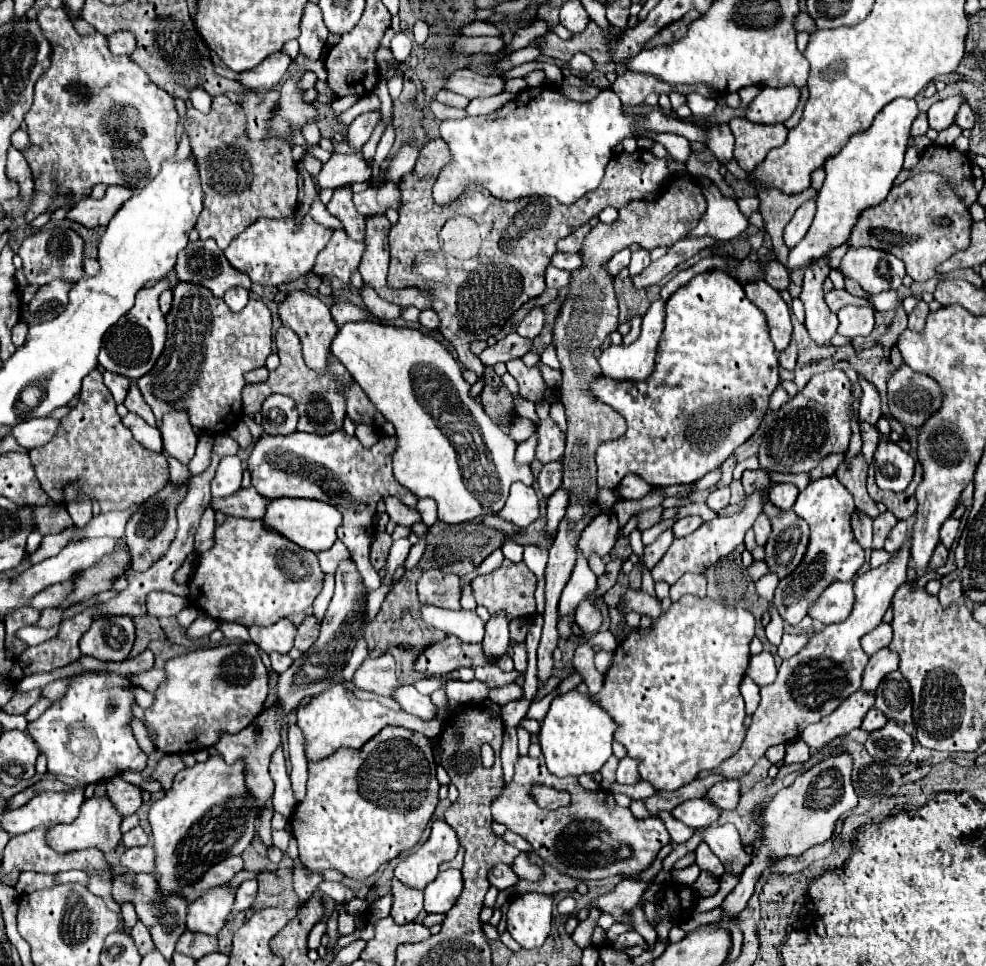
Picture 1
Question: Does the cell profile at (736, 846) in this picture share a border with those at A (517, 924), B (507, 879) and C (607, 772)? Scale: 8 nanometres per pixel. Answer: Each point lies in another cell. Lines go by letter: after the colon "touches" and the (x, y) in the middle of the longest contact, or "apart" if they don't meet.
A: apart
B: apart
C: apart

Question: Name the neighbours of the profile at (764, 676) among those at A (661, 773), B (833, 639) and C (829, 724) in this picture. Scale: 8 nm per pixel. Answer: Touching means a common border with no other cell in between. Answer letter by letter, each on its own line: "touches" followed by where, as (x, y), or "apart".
A: touches (748, 664)
B: touches (772, 681)
C: apart

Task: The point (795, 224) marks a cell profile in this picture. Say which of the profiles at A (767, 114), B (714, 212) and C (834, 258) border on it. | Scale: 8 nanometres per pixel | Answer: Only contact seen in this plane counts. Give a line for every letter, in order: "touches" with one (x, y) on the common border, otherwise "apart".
A: apart
B: apart
C: apart

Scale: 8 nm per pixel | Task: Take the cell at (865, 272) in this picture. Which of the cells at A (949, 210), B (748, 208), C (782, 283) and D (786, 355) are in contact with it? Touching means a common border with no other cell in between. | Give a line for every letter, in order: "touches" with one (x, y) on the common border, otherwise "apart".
A: touches (885, 251)
B: apart
C: apart
D: apart

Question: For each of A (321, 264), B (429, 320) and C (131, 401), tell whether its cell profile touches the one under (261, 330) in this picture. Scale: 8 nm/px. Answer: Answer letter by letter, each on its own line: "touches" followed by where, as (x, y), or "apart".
A: apart
B: apart
C: touches (145, 402)

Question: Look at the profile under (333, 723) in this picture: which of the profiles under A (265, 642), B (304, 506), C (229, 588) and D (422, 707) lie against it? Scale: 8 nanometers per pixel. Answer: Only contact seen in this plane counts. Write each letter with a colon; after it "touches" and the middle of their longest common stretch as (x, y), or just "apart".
A: apart
B: apart
C: apart
D: touches (419, 717)

